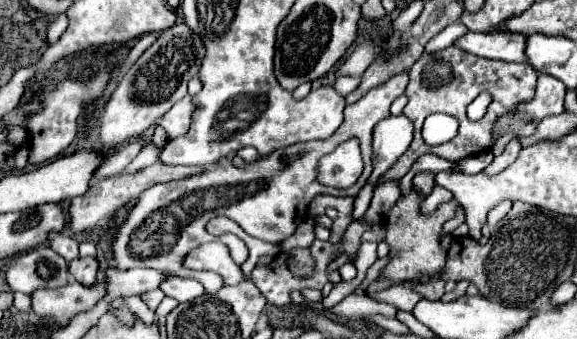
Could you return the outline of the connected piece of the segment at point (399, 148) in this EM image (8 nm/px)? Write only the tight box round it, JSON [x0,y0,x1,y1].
[370,116,412,186]

